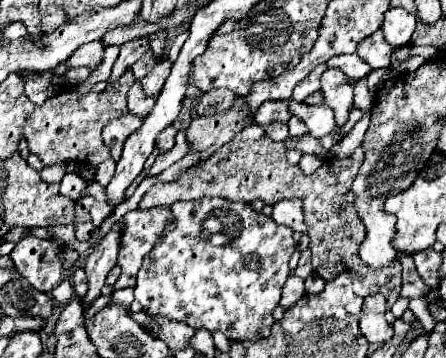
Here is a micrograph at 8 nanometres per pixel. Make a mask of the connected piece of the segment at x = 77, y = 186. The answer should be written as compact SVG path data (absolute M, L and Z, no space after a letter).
M67 173L61 181L61 193L65 197L71 197L73 201L79 201L83 197L83 189L85 189L85 181L78 173Z

